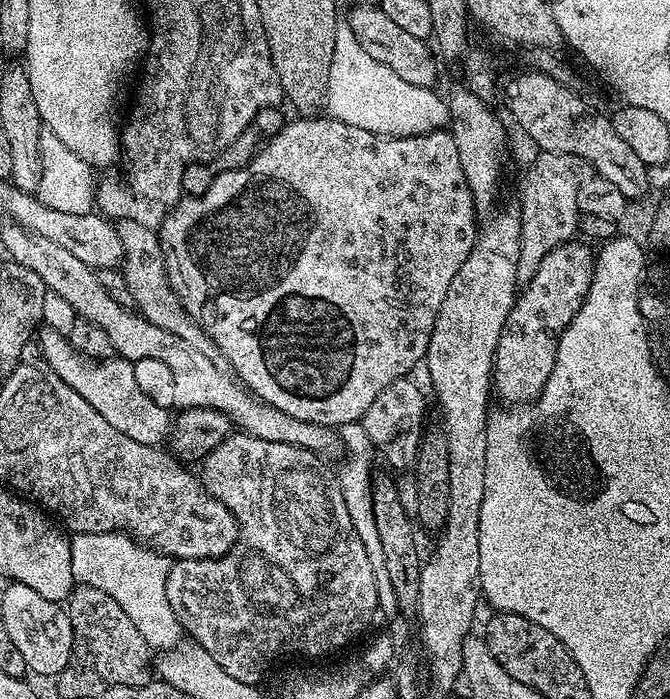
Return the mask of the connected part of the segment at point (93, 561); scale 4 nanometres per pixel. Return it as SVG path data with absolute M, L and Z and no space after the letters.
M86 532L71 537L70 549L72 559L72 575L81 585L96 588L107 599L118 602L122 610L126 610L126 618L138 626L138 630L150 640L168 640L168 628L172 628L172 621L176 619L172 609L168 606L168 593L163 577L156 573L156 564L148 552L143 552L141 545L124 534L110 532Z

